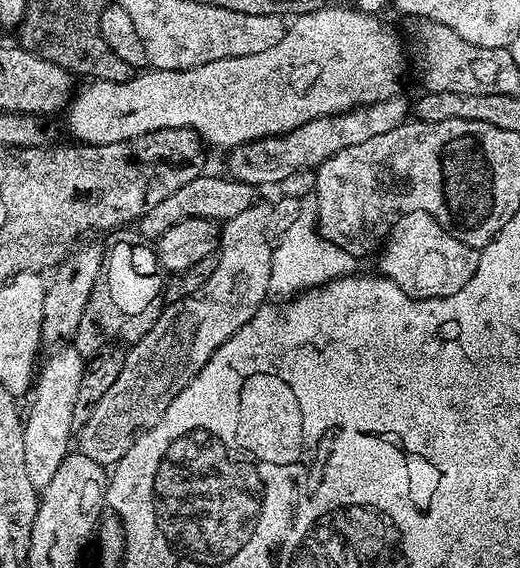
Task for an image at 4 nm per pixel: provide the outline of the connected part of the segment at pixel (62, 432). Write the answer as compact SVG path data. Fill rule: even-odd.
M57 346L40 365L31 388L33 401L29 404L29 413L24 413L23 423L23 466L27 478L34 488L40 490L55 478L59 462L71 451L71 437L75 432L75 394L79 394L79 382L83 378L87 360L71 346Z

